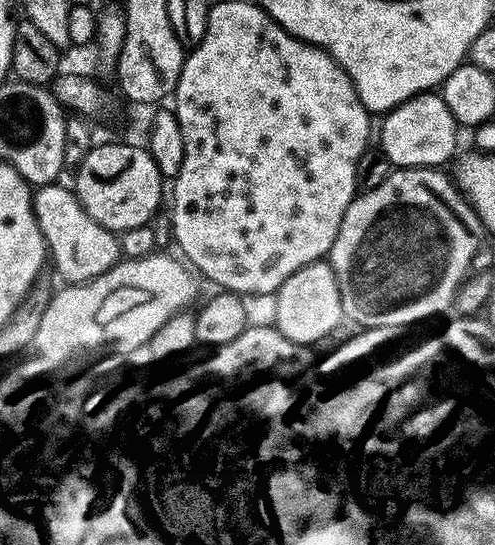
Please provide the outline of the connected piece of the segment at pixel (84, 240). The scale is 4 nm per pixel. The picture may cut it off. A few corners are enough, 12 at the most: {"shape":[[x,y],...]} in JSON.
{"shape":[[46,184],[32,209],[67,285],[118,265],[117,235],[65,186]]}

